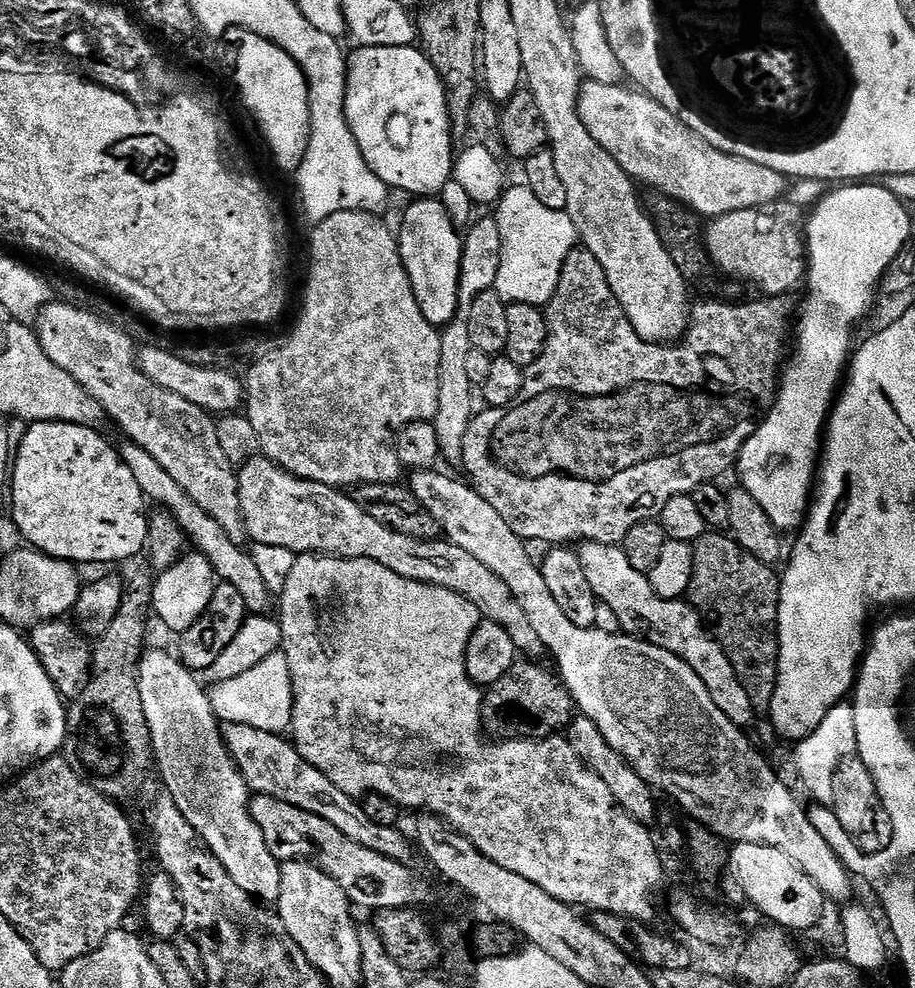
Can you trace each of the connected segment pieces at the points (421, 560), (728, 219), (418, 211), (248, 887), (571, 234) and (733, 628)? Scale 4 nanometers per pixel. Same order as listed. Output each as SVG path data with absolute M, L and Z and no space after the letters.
M257 454L238 468L238 498L244 519L244 530L252 544L285 547L295 554L319 554L337 556L343 560L369 560L402 574L414 582L442 586L462 594L474 606L478 606L484 620L502 626L516 644L517 653L528 658L544 656L546 649L538 638L526 610L518 606L518 598L510 594L510 586L494 574L494 570L482 566L462 546L447 538L416 540L406 534L398 534L382 522L370 518L362 506L347 491L331 488L318 482L310 482L290 474L273 460Z
M781 198L776 201L775 204L767 204L766 206L758 206L757 208L751 208L750 210L734 210L730 214L725 216L715 217L711 221L712 224L708 228L708 233L703 233L702 244L707 251L707 259L713 264L716 263L722 271L728 276L733 276L736 280L745 280L748 284L760 284L761 293L764 296L787 296L793 290L791 288L801 287L802 281L806 276L806 212L803 207L798 205L792 205L791 202L785 198Z
M416 198L404 212L404 221L398 227L398 243L400 257L404 263L406 274L410 278L410 286L414 290L414 298L426 318L437 330L444 328L456 314L459 306L459 270L462 262L463 246L461 233L456 233L456 224L448 213L446 205L440 198Z
M145 651L140 657L138 694L142 694L142 710L150 730L155 771L162 776L167 797L178 806L182 816L200 836L201 843L222 865L235 884L253 899L264 904L277 903L281 892L281 863L267 849L261 828L251 816L251 791L224 741L221 721L216 719L203 684L175 655Z
M527 186L509 187L495 205L494 217L501 231L501 265L494 291L508 304L548 305L560 281L562 266L578 244L574 222L567 211L543 204Z
M735 542L717 548L703 544L695 549L694 574L687 599L700 613L726 658L730 658L753 709L767 713L774 698L780 657L780 638L776 634L780 576L772 573L773 565L762 563Z

